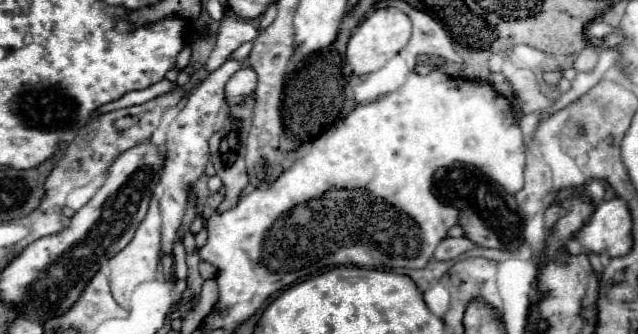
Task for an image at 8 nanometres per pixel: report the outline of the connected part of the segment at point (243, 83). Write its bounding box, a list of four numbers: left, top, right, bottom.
[225,66,257,106]

